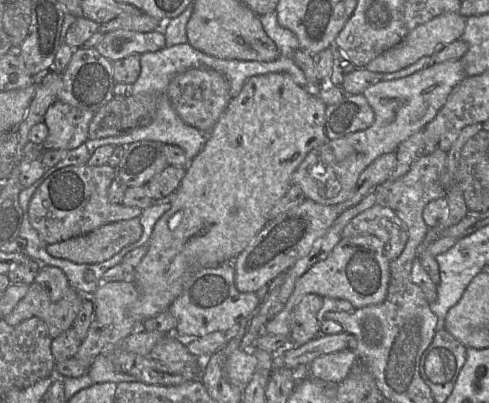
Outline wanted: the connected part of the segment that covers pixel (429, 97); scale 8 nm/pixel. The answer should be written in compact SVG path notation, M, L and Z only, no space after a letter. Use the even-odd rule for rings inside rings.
M461 59L431 64L409 76L381 80L369 86L362 95L372 107L375 119L373 124L362 131L354 132L338 139L329 139L324 144L311 150L292 175L292 185L297 185L305 199L322 205L337 205L348 200L356 187L358 178L364 169L380 155L394 152L398 145L411 135L422 130L432 121L445 105L455 87L466 77Z

